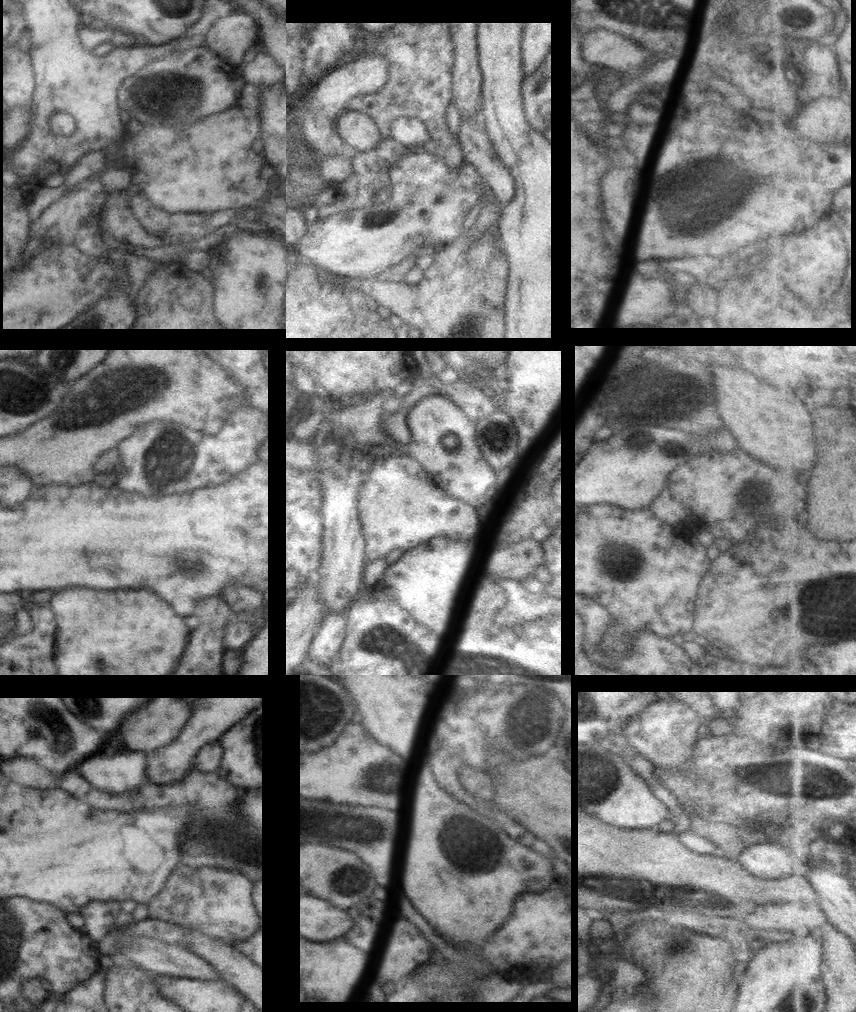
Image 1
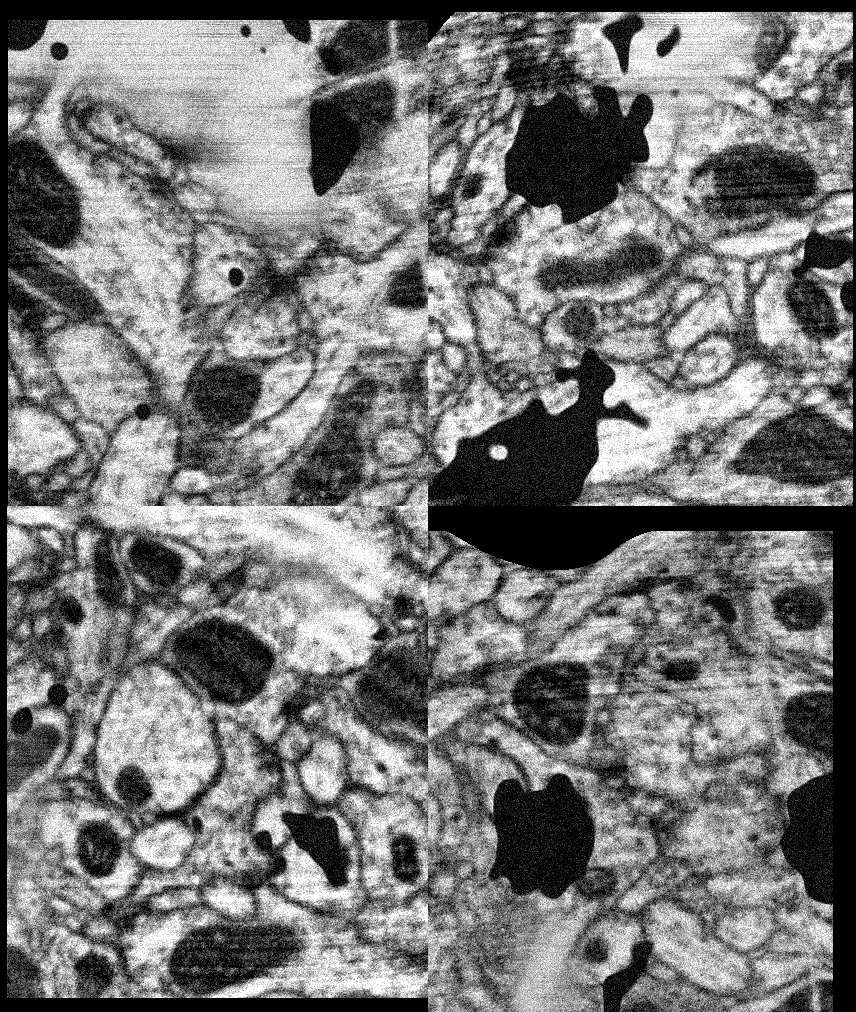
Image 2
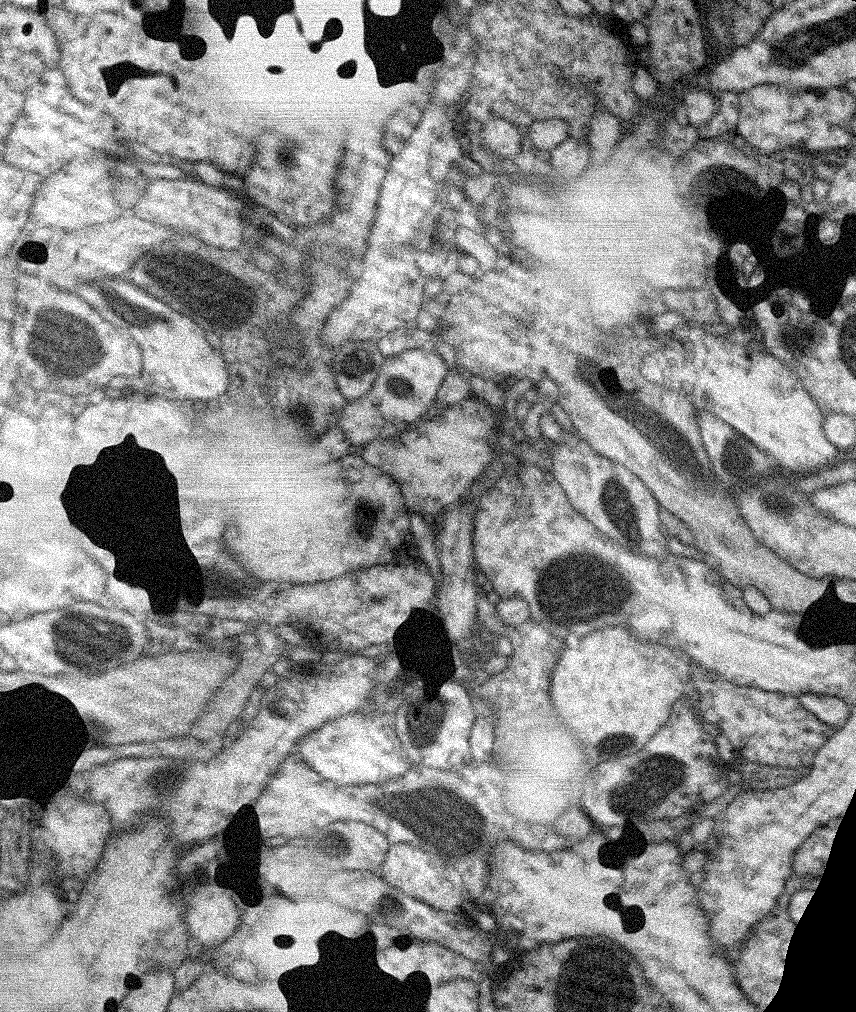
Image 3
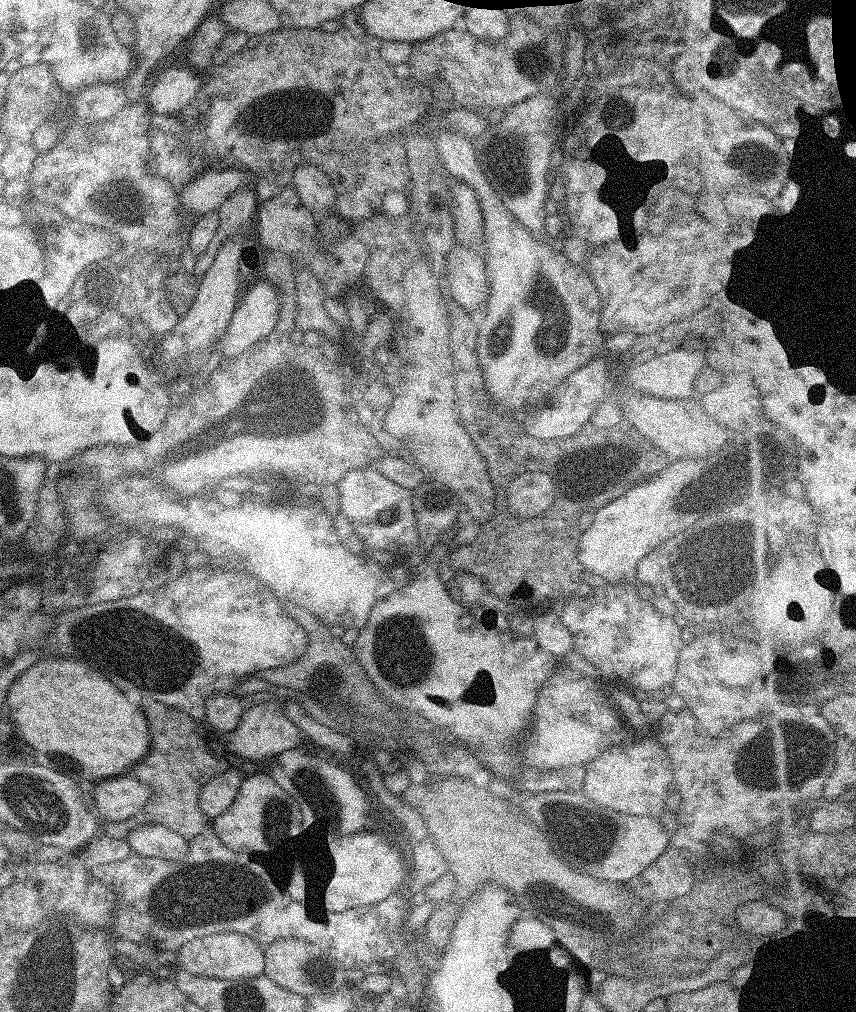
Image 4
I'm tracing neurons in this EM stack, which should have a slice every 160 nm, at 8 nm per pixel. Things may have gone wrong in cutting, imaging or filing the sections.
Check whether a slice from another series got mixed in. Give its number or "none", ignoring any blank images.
none

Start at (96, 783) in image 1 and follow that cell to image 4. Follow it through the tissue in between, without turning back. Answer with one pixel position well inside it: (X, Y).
(157, 842)

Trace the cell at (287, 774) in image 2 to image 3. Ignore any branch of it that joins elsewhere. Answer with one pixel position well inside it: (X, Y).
(481, 741)

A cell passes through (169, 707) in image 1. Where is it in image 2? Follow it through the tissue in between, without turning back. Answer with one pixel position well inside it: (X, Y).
(164, 844)

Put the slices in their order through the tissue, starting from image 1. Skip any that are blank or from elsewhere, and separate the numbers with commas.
1, 3, 4, 2

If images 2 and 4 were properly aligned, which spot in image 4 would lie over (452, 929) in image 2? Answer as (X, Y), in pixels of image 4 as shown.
(402, 358)

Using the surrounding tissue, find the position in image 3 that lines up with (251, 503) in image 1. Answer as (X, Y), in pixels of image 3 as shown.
(543, 505)

